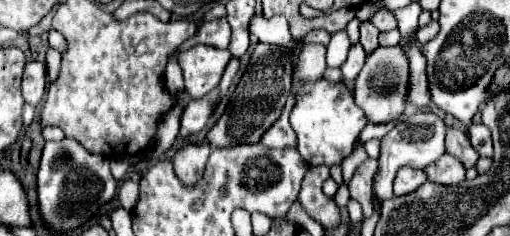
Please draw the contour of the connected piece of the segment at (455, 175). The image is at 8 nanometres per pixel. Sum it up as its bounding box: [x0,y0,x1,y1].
[426,152,466,186]

